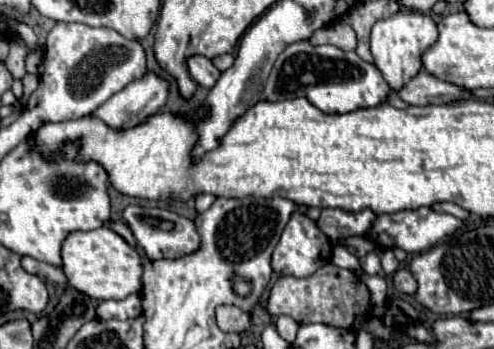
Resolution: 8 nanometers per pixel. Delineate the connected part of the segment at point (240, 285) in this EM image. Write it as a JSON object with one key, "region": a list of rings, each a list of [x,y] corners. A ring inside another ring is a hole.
{"region":[[[233,274],[233,276],[231,276],[231,286],[233,286],[233,292],[235,292],[237,296],[241,296],[241,298],[247,298],[247,296],[251,294],[251,282],[245,280],[245,278],[239,276],[239,274]]]}

